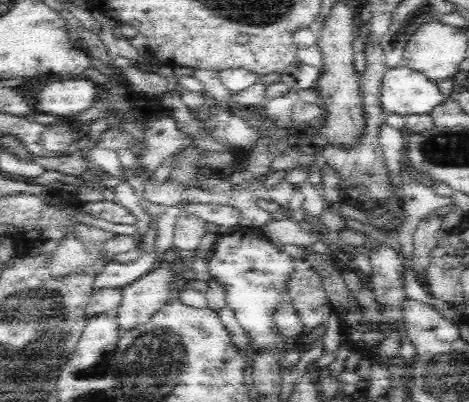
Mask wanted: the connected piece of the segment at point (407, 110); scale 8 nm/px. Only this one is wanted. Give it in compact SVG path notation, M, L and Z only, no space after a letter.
M406 65L388 69L381 90L380 104L388 115L429 114L445 100L437 83Z

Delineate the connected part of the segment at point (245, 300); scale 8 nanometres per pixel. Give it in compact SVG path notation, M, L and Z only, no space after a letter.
M237 228L228 235L218 235L209 260L209 272L212 278L224 288L226 304L232 307L248 340L253 344L254 352L279 347L284 341L275 325L277 306L289 300L287 280L294 270L294 257L280 251L259 228Z

